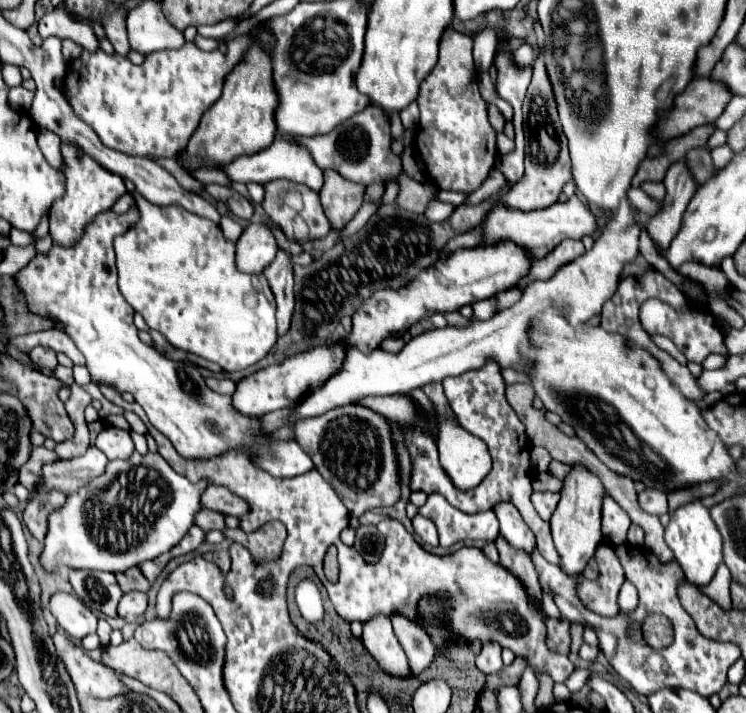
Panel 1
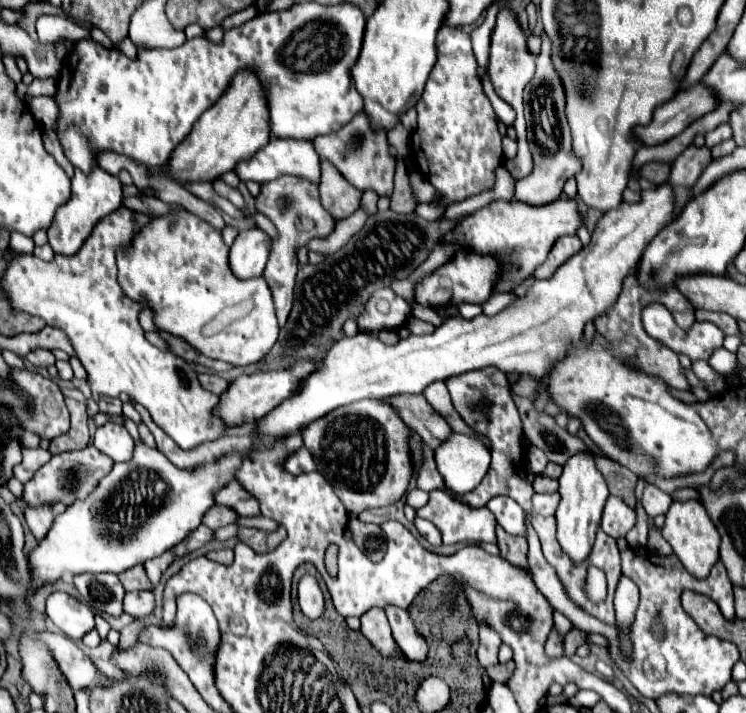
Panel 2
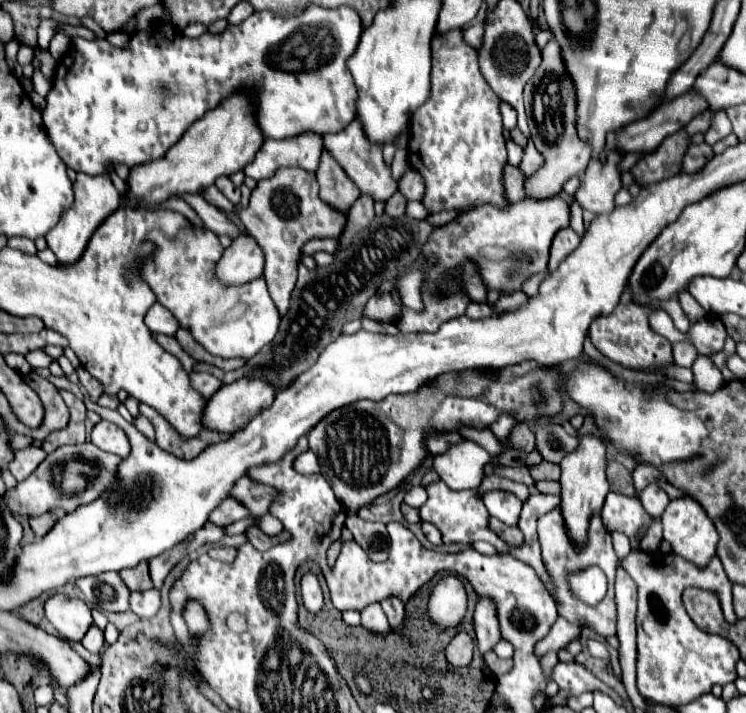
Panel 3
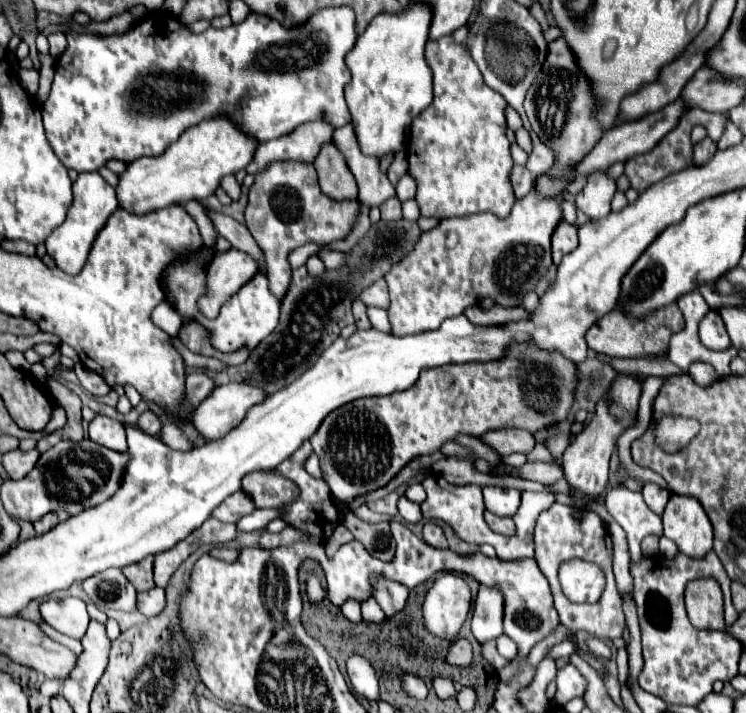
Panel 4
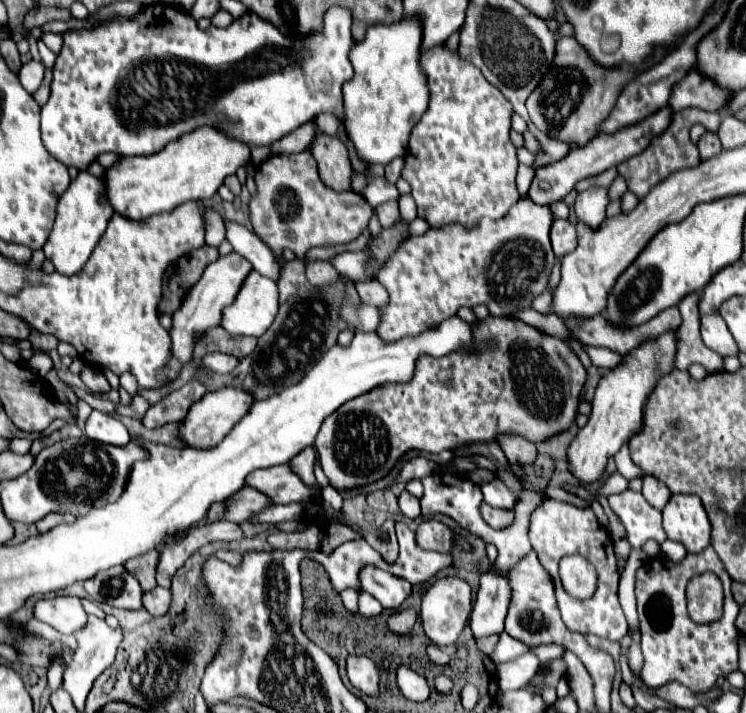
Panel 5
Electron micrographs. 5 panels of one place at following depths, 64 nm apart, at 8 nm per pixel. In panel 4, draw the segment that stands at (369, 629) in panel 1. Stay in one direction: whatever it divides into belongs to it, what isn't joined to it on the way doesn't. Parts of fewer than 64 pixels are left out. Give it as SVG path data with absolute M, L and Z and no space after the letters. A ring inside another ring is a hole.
M368 598L362 602L362 618L366 622L384 622L386 614L382 612L382 608L378 606L378 602L374 598Z

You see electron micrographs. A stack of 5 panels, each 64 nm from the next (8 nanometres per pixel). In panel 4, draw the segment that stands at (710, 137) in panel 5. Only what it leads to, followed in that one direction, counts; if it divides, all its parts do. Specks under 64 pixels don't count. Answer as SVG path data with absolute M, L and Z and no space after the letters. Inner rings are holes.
M706 136L704 140L700 140L700 142L694 146L694 164L696 164L696 166L706 164L706 162L716 154L716 150L718 150L716 142Z

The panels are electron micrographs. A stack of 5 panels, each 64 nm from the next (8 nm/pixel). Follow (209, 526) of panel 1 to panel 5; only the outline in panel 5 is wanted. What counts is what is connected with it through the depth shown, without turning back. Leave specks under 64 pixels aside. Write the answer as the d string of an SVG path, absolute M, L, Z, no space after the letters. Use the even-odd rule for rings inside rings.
M244 486L242 490L236 492L236 496L228 498L224 518L230 520L230 522L244 522L244 520L248 520L250 516L262 512L268 506L272 506L272 500L266 494L262 494L256 488Z

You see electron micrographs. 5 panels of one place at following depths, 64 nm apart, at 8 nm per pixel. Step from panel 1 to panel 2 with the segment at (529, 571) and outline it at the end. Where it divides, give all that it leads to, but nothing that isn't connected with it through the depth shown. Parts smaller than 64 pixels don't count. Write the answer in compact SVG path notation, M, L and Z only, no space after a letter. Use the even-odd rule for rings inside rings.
M500 524L496 526L496 536L498 536L500 554L506 560L512 560L512 564L520 564L522 568L528 568L528 564L526 564L526 552L528 552L526 538L524 536L512 536L512 534L504 532L504 528L500 528Z

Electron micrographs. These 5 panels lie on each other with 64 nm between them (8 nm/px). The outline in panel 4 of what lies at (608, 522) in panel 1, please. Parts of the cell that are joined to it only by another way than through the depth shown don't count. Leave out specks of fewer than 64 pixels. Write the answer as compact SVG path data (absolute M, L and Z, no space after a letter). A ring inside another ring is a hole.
M608 488L606 508L626 532L630 562L639 563L642 558L640 542L652 534L662 536L662 518L646 506L640 492L632 492L626 488Z

